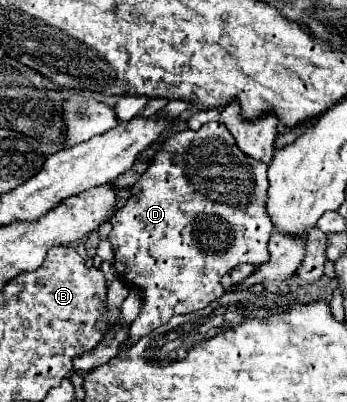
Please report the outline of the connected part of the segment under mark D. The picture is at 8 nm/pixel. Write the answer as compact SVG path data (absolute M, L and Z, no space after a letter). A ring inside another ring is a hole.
M208 122L198 132L182 130L172 134L152 158L146 172L130 190L126 204L110 218L110 242L114 246L114 268L120 280L142 290L144 302L138 318L130 326L130 344L166 324L176 314L202 310L224 294L220 278L242 262L260 266L268 262L266 244L274 224L266 214L268 178L262 162L248 158L228 134L222 122Z

